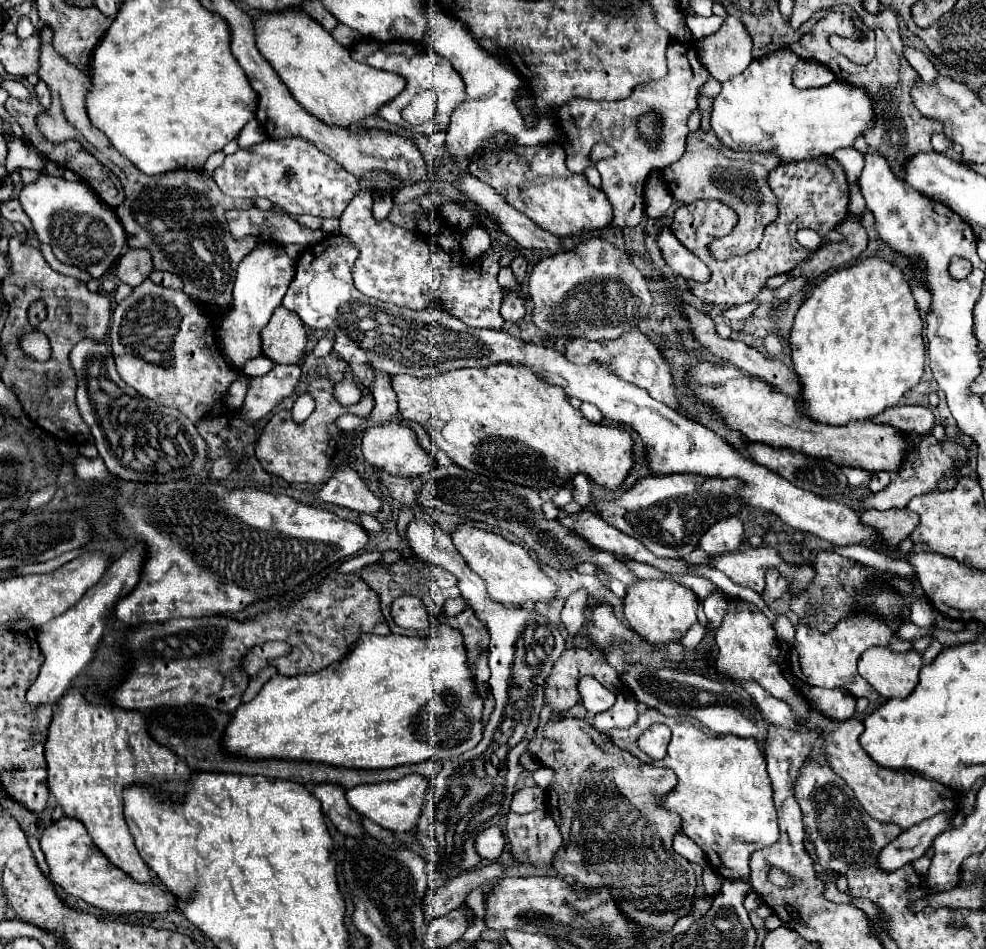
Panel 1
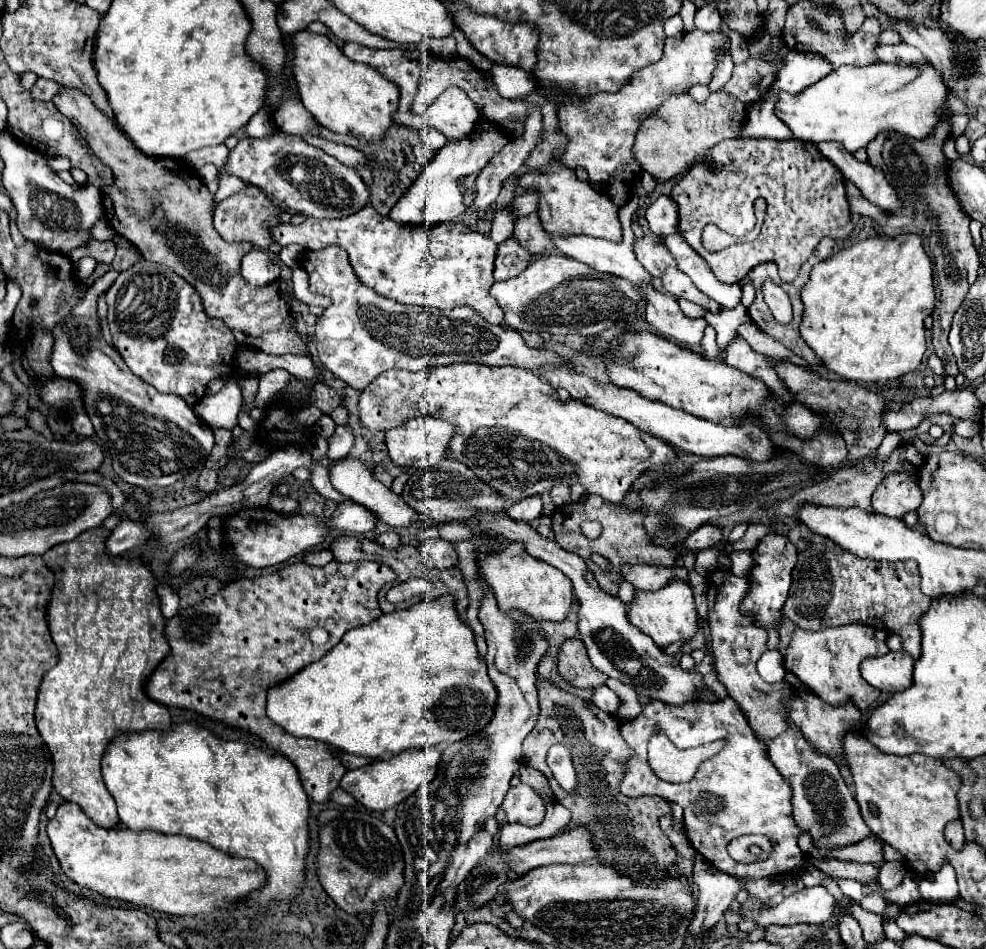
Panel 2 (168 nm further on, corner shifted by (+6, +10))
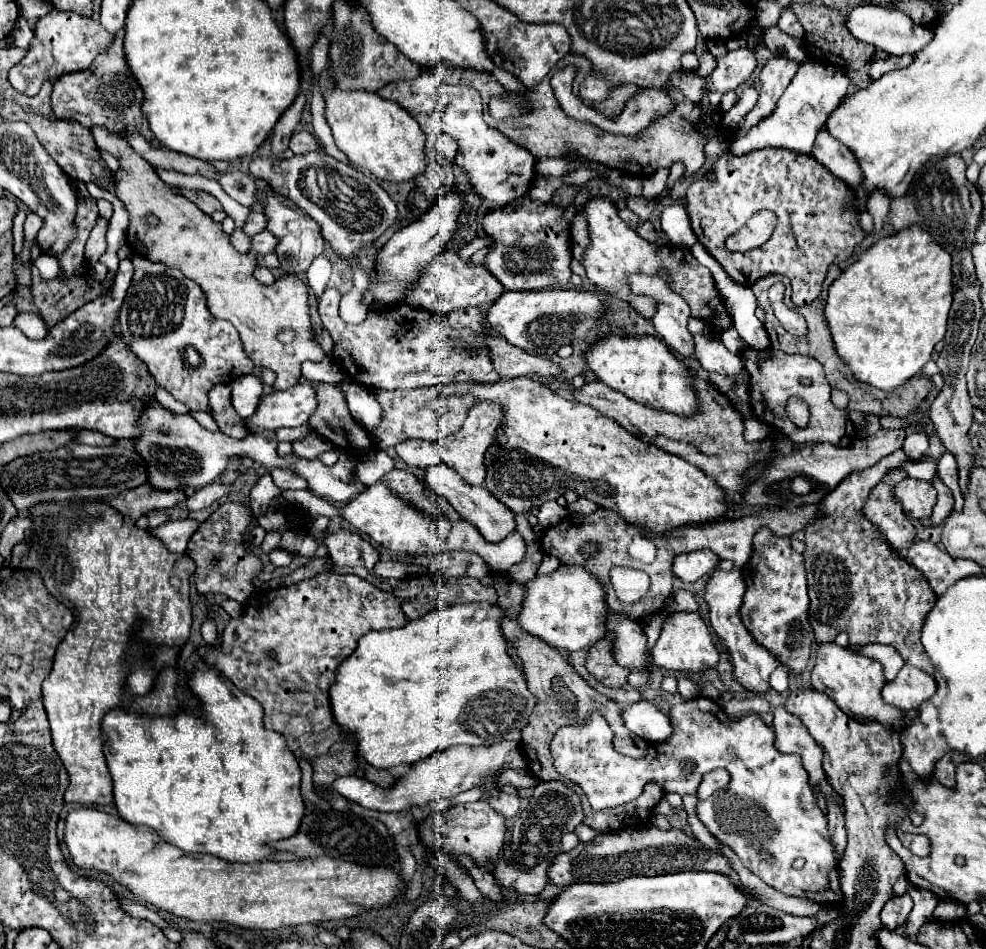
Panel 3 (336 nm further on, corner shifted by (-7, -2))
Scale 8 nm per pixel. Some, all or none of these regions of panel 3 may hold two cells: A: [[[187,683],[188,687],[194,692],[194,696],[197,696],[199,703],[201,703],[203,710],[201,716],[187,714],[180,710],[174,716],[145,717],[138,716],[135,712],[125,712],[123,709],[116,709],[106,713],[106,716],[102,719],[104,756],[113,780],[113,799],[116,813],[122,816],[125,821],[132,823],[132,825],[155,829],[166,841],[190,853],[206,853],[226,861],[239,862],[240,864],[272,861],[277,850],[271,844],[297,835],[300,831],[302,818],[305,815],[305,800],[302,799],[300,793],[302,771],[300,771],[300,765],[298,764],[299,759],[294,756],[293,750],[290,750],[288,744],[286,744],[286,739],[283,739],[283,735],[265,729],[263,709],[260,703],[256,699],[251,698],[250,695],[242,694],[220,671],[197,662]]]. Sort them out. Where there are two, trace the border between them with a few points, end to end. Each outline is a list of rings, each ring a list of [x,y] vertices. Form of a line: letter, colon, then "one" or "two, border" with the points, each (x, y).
A: one

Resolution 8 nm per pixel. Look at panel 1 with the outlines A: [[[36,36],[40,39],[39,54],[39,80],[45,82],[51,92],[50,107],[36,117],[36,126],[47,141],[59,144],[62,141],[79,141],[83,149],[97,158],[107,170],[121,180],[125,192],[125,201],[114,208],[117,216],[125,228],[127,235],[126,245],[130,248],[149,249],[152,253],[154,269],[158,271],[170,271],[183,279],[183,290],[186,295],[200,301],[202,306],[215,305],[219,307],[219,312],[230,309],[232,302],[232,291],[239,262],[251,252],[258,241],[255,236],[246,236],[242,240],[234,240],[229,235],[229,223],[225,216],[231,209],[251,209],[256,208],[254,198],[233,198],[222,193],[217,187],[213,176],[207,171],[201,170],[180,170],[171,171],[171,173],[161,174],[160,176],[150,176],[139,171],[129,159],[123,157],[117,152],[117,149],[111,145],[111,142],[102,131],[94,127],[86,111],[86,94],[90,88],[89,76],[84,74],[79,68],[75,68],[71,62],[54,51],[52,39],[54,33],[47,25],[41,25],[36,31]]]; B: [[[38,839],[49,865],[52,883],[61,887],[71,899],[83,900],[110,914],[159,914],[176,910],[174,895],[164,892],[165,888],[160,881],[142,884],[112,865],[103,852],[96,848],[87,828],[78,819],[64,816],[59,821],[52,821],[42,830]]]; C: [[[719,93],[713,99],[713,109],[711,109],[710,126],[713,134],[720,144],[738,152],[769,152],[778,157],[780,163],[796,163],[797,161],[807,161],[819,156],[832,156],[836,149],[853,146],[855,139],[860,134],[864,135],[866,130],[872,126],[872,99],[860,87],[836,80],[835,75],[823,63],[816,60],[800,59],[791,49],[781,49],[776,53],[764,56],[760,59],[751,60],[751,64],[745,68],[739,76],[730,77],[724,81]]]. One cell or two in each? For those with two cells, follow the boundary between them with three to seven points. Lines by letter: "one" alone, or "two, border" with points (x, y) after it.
A: one
B: one
C: two, border (799, 58), (792, 66), (791, 72), (792, 82), (797, 87), (820, 87), (836, 80)

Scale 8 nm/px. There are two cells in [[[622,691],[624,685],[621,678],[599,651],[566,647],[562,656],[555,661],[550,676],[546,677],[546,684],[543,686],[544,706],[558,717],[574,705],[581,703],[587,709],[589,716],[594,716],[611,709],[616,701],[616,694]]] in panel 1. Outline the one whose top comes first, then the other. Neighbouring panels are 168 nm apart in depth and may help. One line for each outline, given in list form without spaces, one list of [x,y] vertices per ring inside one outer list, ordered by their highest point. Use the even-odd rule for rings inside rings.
[[[566,647],[562,656],[555,661],[554,669],[551,670],[550,676],[546,677],[546,684],[543,686],[544,706],[547,707],[554,716],[558,717],[563,712],[580,703],[577,683],[582,676],[586,675],[595,677],[595,680],[607,686],[607,689],[613,693],[618,694],[624,691],[623,682],[621,678],[618,677],[615,668],[611,668],[611,666],[608,665],[599,651],[589,648]]]
[[[582,676],[577,687],[580,703],[587,709],[589,716],[608,711],[616,701],[616,693],[611,692],[593,676]]]

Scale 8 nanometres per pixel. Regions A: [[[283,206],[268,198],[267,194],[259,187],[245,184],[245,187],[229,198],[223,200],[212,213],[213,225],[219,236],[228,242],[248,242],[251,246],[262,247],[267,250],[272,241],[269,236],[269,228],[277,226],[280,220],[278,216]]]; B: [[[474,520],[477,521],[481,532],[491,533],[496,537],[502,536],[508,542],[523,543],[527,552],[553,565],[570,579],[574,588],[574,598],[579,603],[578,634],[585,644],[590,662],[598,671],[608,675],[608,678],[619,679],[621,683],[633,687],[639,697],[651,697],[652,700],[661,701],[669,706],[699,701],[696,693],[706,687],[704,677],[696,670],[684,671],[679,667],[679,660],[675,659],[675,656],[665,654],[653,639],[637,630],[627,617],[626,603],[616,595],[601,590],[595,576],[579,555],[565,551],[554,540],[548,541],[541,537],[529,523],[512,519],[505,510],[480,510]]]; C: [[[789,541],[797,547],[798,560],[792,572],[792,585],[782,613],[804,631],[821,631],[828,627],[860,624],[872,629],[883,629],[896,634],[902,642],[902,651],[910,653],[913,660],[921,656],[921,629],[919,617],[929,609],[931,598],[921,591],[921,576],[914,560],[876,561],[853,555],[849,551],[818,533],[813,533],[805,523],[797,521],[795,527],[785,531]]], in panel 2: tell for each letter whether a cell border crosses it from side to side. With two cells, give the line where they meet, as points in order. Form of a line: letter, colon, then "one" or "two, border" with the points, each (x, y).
A: one
B: one
C: one

